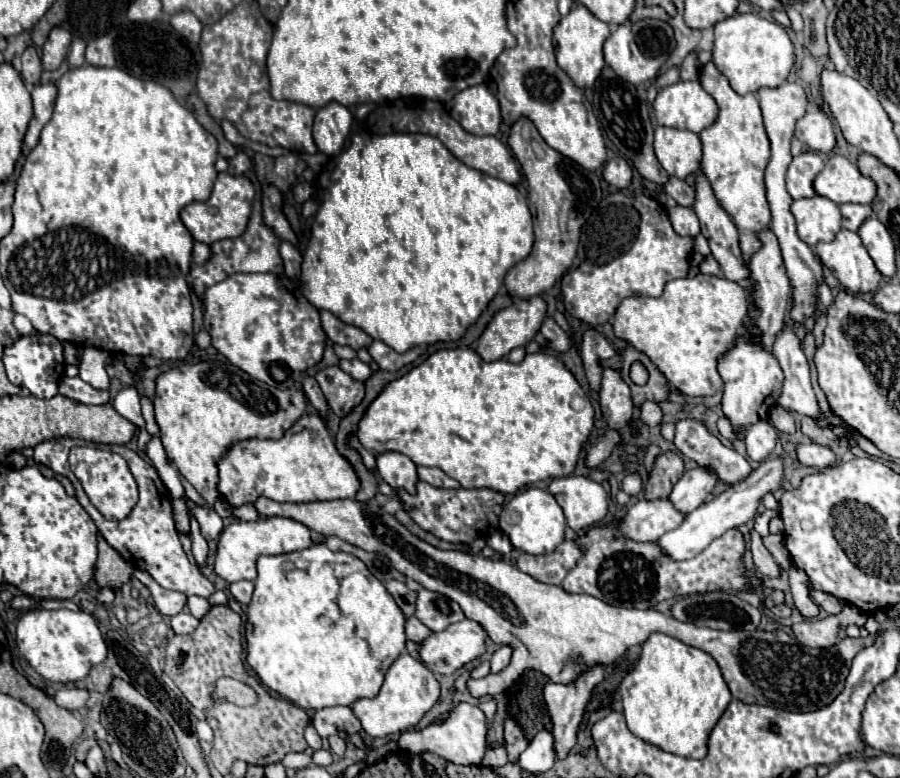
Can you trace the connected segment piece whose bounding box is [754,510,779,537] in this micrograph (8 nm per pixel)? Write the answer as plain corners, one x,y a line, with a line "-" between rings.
765,510
763,514
759,514
754,520
754,529
759,533
761,537
765,537
769,534
768,525
769,520
773,516
777,516
779,512
777,510

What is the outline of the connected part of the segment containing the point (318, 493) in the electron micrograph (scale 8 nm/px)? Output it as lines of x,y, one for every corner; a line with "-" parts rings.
303,414
279,440
243,440
219,462
219,492
233,504
241,506
267,496
275,502
315,502
335,498
355,498
359,478
345,456
335,448
319,414

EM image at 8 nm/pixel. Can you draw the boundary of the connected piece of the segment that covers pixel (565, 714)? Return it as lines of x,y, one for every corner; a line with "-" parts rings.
595,666
593,670
589,670
587,674
583,674
579,678
579,682
571,684
571,686
559,686
559,684
553,684
553,682
547,682
545,686
545,704
547,704
547,712
549,712
549,718
551,718
551,734
555,738
555,744
553,744
553,750
555,750
555,756
557,760
563,760
567,758
567,754
571,752
571,748
575,746
577,742
577,732
579,732
579,724
583,720
583,714
585,714
585,706
591,698
591,690
603,680
605,676
605,668
601,666

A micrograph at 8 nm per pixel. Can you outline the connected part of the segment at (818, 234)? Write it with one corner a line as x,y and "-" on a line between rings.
815,196
795,200
791,212
797,220
799,238
811,248
815,248
817,242
831,242
841,230
839,206
829,198

